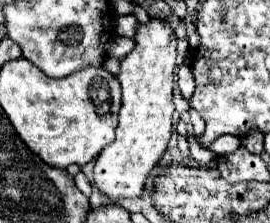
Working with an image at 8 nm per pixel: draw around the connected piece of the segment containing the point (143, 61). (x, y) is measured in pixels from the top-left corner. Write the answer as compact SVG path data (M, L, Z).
M151 19L149 25L137 27L135 41L137 47L125 59L121 59L121 71L117 75L123 89L117 137L99 153L93 171L95 187L115 203L119 199L143 195L145 181L159 165L173 131L175 33L165 21Z

